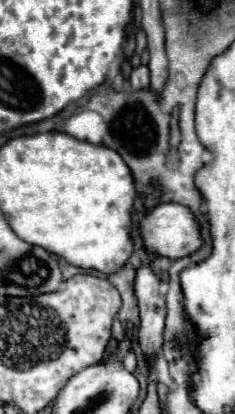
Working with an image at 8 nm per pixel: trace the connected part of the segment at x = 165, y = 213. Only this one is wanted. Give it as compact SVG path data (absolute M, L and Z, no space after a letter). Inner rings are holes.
M158 204L156 208L152 208L152 212L146 212L142 216L138 228L140 228L142 246L152 256L166 256L170 260L178 260L192 254L194 250L202 246L200 230L194 222L192 212L180 204Z

